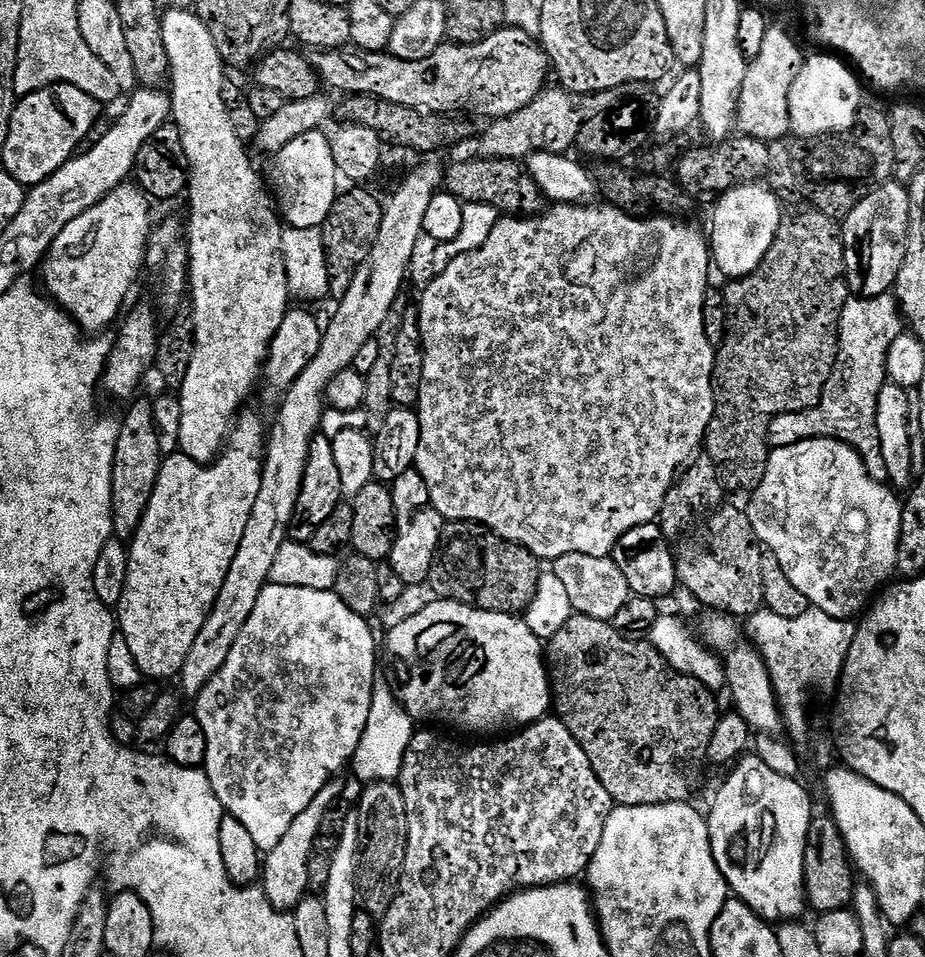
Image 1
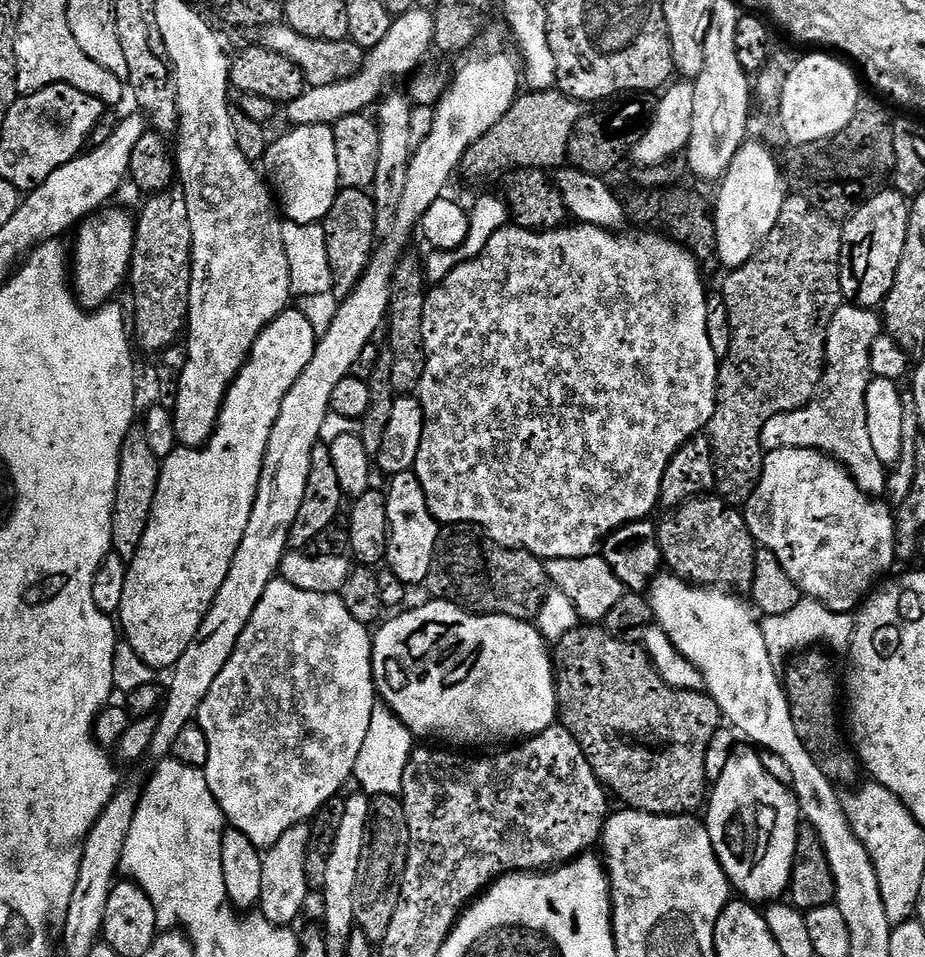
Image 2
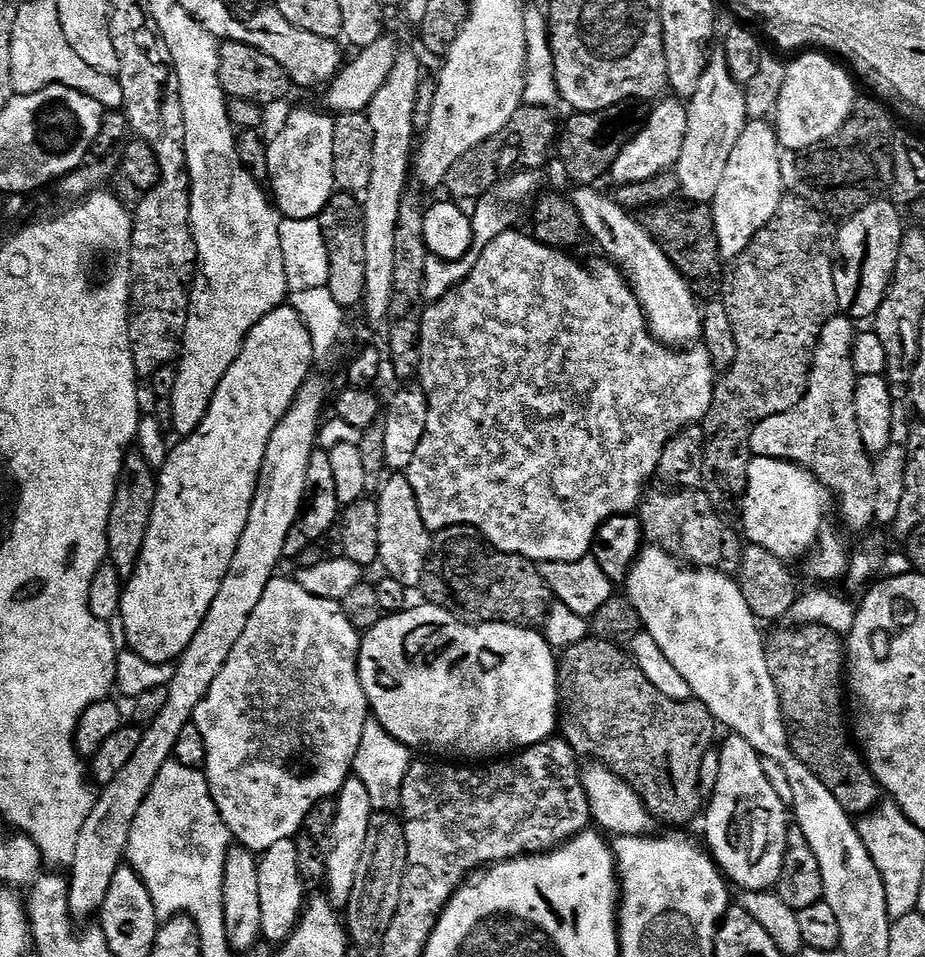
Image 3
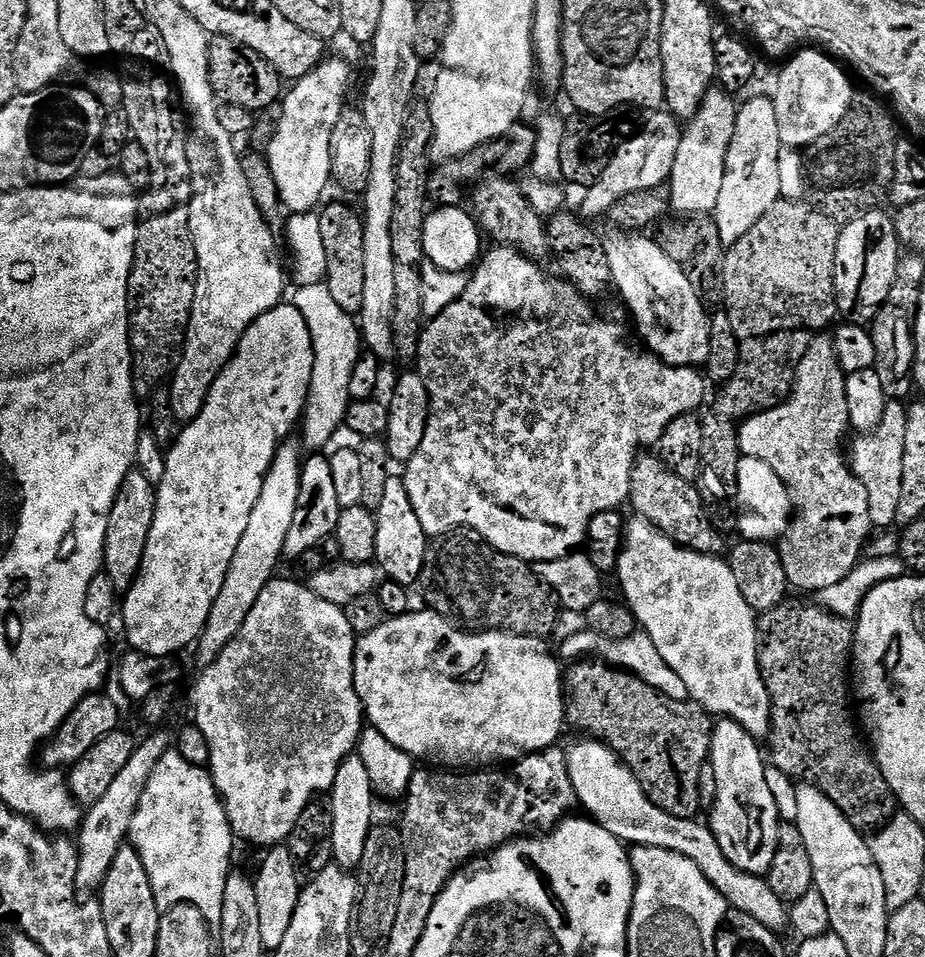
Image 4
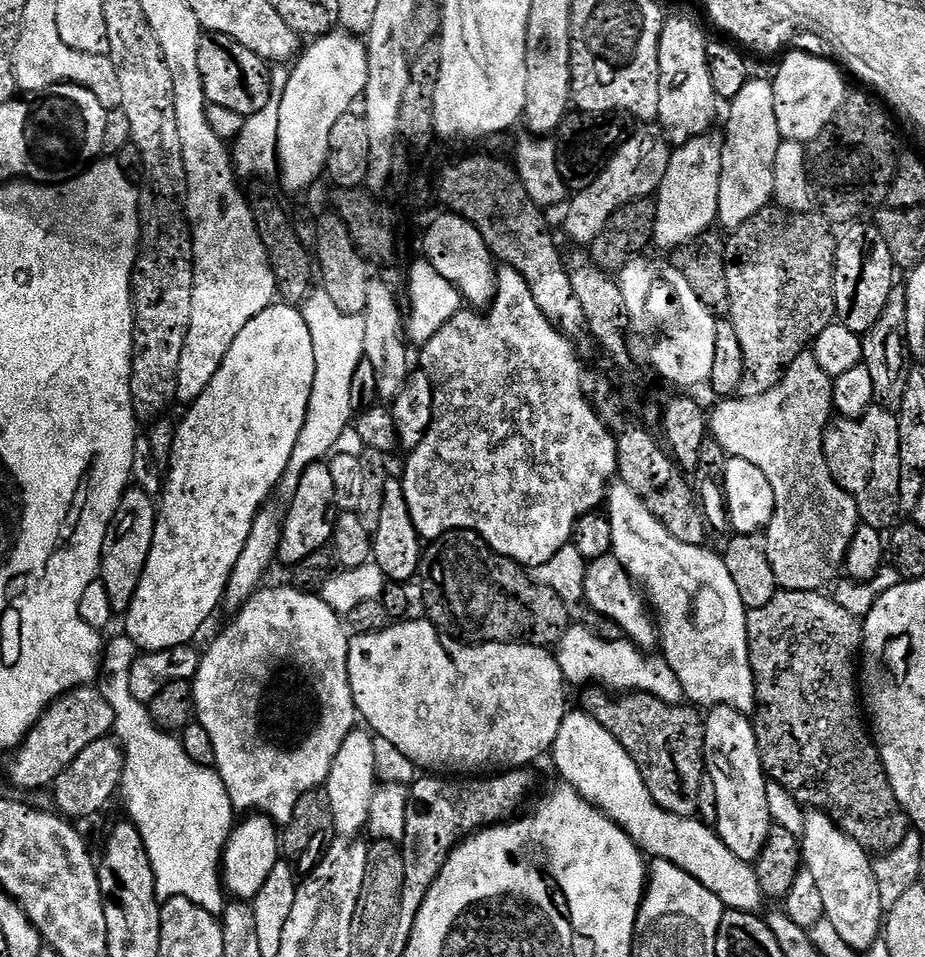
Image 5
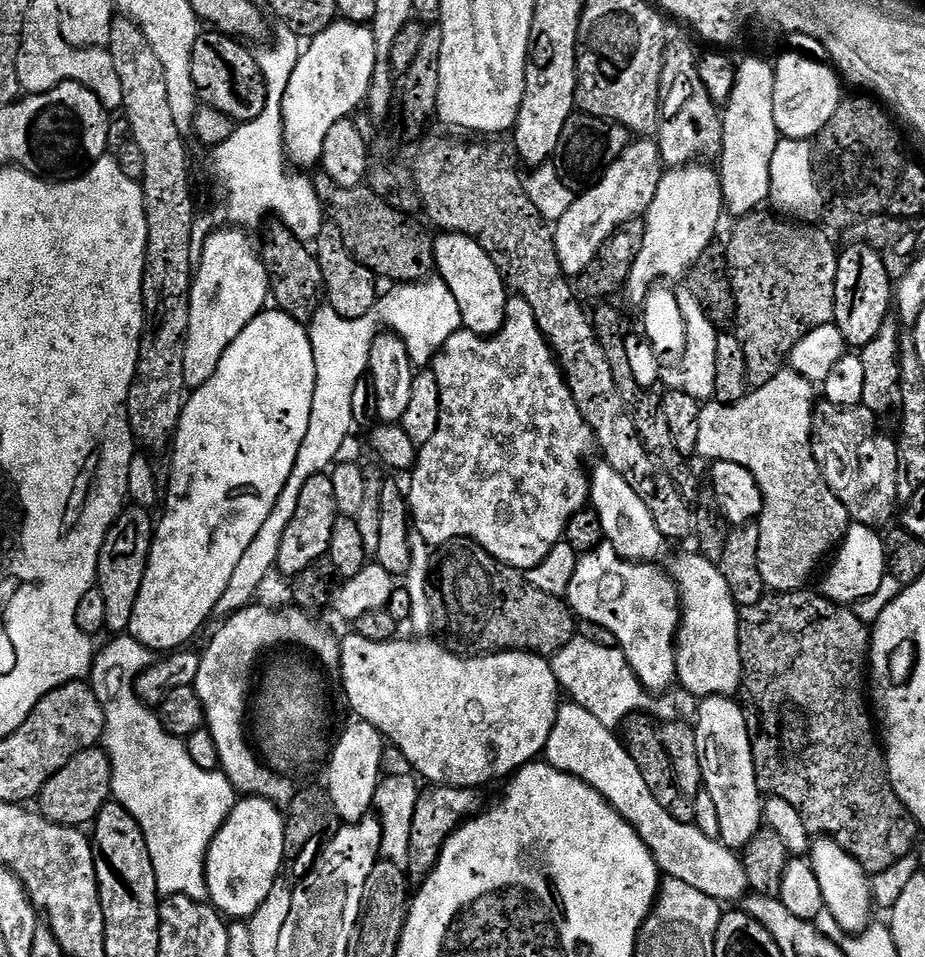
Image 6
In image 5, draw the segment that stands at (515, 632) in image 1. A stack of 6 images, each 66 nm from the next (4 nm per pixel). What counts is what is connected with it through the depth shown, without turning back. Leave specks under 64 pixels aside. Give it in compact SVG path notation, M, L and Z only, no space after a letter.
M405 618L399 622L389 623L387 628L374 634L353 635L348 642L348 669L350 670L350 686L354 694L356 710L361 721L364 720L369 729L376 736L386 738L386 742L398 746L410 762L414 762L417 769L428 774L447 774L456 778L463 774L472 778L485 768L485 773L499 774L513 770L524 770L532 764L540 755L547 753L552 747L554 738L558 738L558 730L562 726L566 715L564 708L564 688L566 681L562 670L558 666L555 655L547 648L539 648L533 644L465 644L443 632L427 618L412 620Z

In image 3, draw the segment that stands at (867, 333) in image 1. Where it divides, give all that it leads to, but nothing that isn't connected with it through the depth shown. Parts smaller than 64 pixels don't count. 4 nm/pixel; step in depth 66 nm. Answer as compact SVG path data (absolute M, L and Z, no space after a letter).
M837 314L830 317L826 322L826 326L822 326L822 334L816 343L816 349L812 355L812 373L808 375L808 389L802 398L802 402L798 402L798 406L794 406L790 410L786 410L782 414L774 414L774 418L766 418L754 430L754 434L750 438L750 446L752 447L753 456L765 456L766 458L778 458L779 460L789 460L792 464L798 464L802 468L807 468L808 471L813 472L821 484L828 487L828 491L832 493L833 497L838 501L838 512L840 508L840 516L844 519L844 524L848 528L853 528L854 531L860 532L863 528L873 526L876 519L875 516L875 498L878 494L878 483L875 481L875 463L873 457L866 451L864 443L862 442L862 434L858 428L858 414L856 413L856 381L858 379L854 362L852 361L852 343L856 340L858 335L858 328L853 321L849 320L843 314Z

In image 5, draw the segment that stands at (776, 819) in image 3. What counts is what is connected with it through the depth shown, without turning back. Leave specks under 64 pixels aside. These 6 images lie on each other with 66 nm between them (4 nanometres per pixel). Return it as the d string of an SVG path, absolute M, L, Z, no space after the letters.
M725 704L707 713L704 721L704 766L717 791L716 833L738 858L754 862L762 854L774 825L770 806L766 806L769 781L758 754L756 729L745 713Z

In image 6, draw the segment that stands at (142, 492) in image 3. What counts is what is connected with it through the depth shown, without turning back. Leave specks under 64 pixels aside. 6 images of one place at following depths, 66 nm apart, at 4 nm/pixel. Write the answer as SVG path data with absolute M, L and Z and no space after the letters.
M135 506L125 507L120 517L109 528L102 550L98 554L95 587L99 588L103 600L106 601L106 622L104 626L112 634L127 633L130 622L134 618L134 602L138 602L138 590L142 590L142 578L146 574L148 555L154 539L154 520L151 520L148 516L151 516L149 509Z

